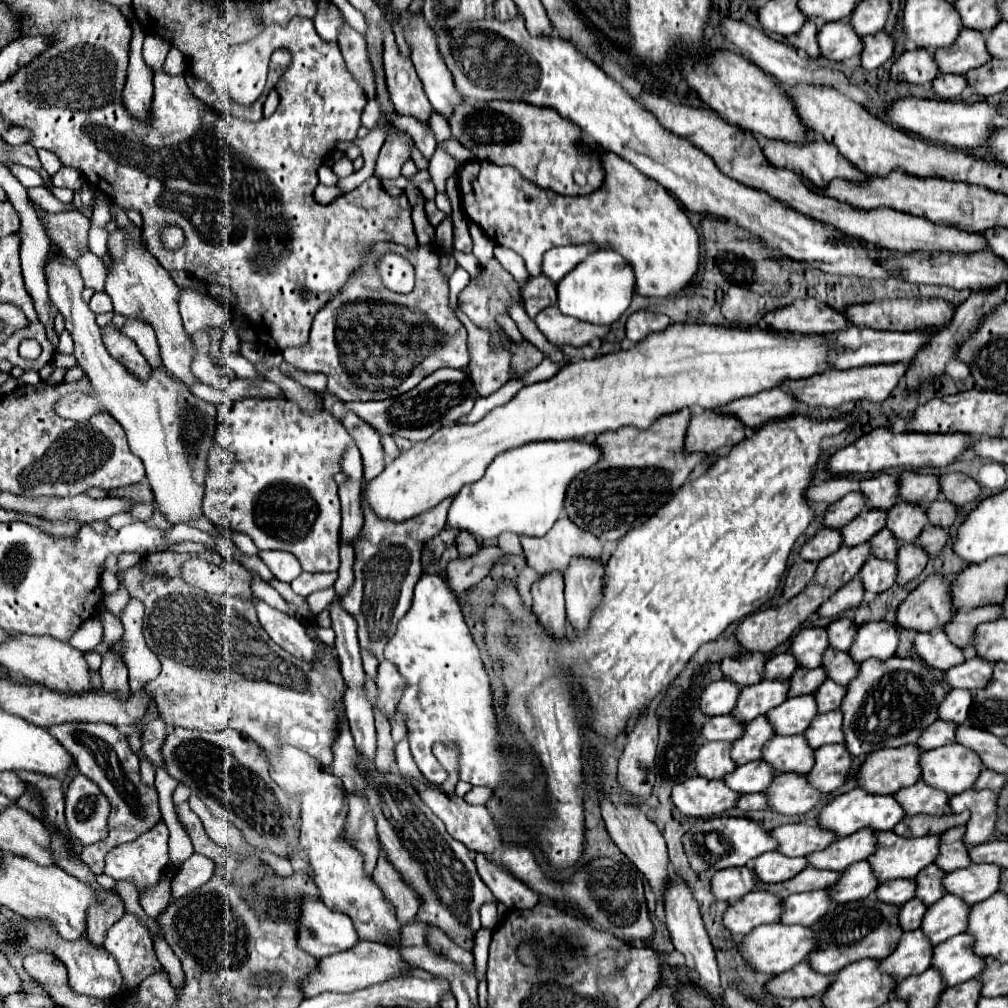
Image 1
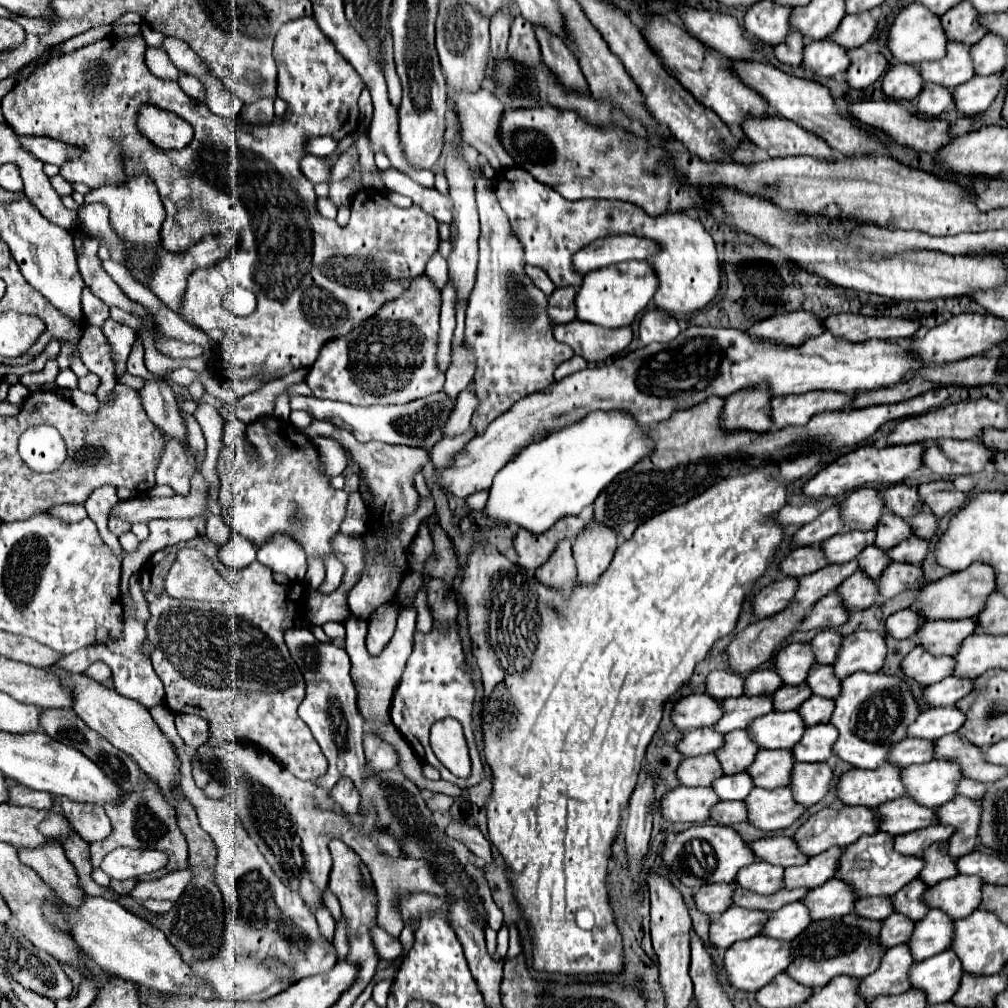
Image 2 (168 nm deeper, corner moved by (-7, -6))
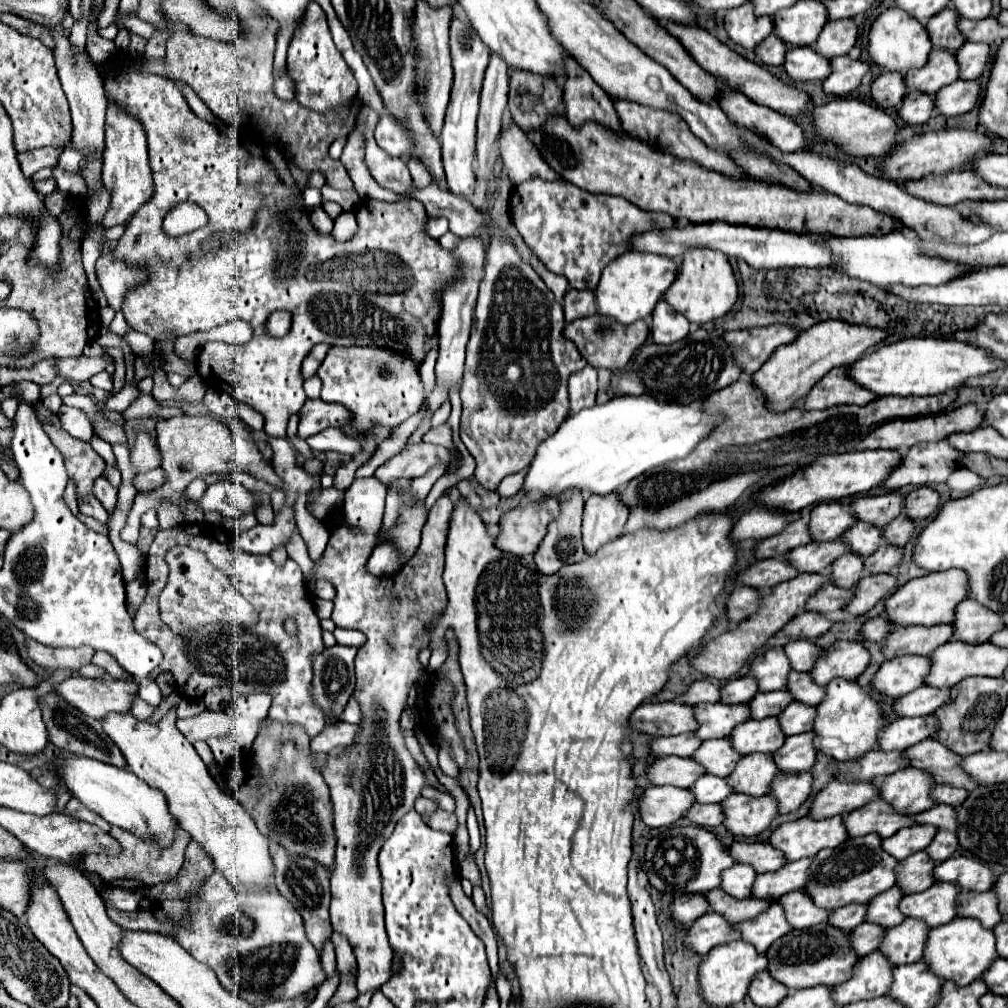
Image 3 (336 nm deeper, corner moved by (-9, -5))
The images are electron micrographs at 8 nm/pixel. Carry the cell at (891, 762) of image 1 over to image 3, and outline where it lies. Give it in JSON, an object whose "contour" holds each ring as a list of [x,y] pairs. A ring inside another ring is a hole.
{"contour":[[[832,780],[812,802],[812,818],[830,818],[836,814],[848,814],[864,804],[876,800],[880,790],[874,782],[842,782]]]}

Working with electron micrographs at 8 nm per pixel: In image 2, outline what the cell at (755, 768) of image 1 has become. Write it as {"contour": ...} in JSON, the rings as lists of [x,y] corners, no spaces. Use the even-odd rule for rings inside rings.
{"contour":[[[738,773],[738,775],[724,775],[722,779],[716,779],[712,789],[720,797],[720,801],[742,801],[752,791],[754,783],[750,775]]]}

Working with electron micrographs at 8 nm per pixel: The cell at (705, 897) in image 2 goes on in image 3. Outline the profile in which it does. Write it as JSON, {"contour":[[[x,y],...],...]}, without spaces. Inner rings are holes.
{"contour":[[[682,894],[674,898],[674,902],[670,904],[672,918],[682,924],[694,922],[696,918],[704,916],[708,910],[710,910],[710,904],[704,894]]]}

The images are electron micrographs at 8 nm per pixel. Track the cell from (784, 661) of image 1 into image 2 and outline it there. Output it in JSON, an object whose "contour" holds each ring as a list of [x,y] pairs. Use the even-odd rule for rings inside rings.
{"contour":[[[772,669],[752,671],[746,677],[744,695],[772,695],[778,687],[782,687],[782,679]]]}

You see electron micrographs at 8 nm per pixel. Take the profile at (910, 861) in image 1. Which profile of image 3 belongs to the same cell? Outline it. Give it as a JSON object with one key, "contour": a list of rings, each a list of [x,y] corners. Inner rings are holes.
{"contour":[[[878,834],[850,838],[850,842],[836,848],[820,850],[814,858],[816,866],[812,866],[812,878],[808,880],[806,890],[820,908],[836,910],[852,902],[868,904],[874,896],[896,886],[896,866],[900,862],[882,850],[882,838]]]}

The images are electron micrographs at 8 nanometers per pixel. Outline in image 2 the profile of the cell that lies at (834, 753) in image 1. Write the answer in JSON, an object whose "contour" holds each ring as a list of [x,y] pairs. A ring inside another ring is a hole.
{"contour":[[[796,763],[790,775],[790,789],[796,803],[810,807],[830,789],[832,767],[828,763]]]}

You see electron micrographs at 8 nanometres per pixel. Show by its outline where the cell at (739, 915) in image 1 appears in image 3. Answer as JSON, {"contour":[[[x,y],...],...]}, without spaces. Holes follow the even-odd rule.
{"contour":[[[708,912],[692,924],[686,936],[686,944],[700,956],[706,956],[714,946],[732,942],[736,938],[742,938],[742,934],[732,922],[728,922],[718,912]]]}

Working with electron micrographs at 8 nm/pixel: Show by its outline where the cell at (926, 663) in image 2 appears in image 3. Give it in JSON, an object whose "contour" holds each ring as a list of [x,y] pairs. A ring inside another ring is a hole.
{"contour":[[[898,656],[886,660],[872,680],[874,692],[890,698],[906,696],[908,692],[924,686],[930,668],[932,662],[924,656]]]}

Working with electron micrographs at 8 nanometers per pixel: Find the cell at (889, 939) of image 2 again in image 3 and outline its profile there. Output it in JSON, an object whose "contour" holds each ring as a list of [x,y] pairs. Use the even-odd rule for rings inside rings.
{"contour":[[[864,922],[856,930],[852,930],[852,946],[856,946],[856,952],[866,956],[878,948],[886,934],[886,928],[874,922]]]}

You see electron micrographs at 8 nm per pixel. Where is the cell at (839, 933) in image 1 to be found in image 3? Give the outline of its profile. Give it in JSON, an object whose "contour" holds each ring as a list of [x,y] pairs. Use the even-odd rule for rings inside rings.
{"contour":[[[828,922],[804,930],[790,930],[784,938],[776,940],[766,954],[772,958],[768,972],[788,988],[814,988],[820,984],[838,986],[852,978],[854,966],[860,962],[860,956],[850,946],[848,932]]]}

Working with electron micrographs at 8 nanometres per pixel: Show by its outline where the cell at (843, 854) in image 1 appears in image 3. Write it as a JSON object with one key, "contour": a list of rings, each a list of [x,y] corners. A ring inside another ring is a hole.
{"contour":[[[802,858],[796,862],[788,862],[784,868],[776,872],[766,872],[756,878],[756,886],[752,886],[752,896],[756,898],[780,898],[792,890],[800,890],[810,880],[812,858]]]}

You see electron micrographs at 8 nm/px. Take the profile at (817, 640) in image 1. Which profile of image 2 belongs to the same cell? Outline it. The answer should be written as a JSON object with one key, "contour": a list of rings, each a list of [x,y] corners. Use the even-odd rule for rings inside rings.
{"contour":[[[808,643],[786,645],[774,657],[774,671],[778,671],[784,685],[804,683],[808,669],[812,665],[814,665],[814,653]]]}

